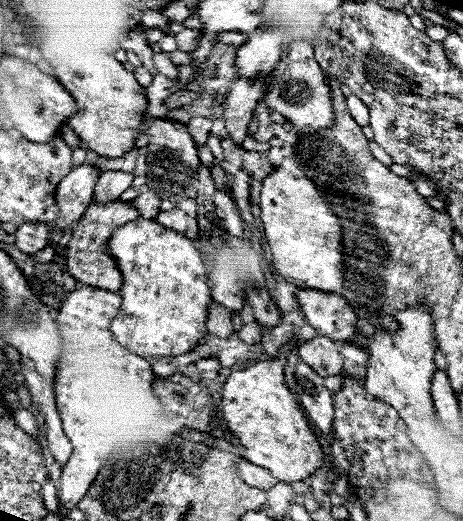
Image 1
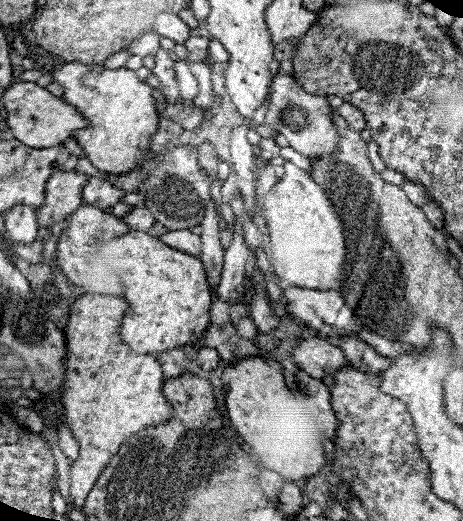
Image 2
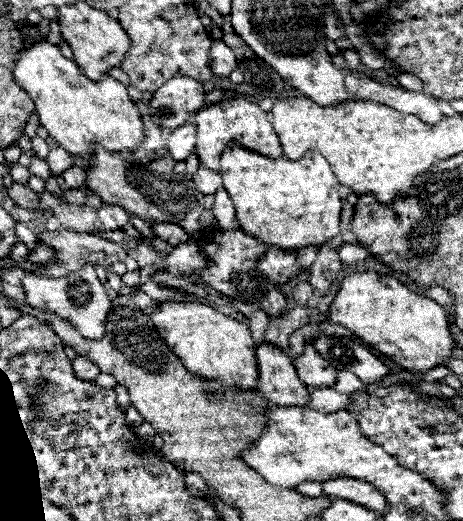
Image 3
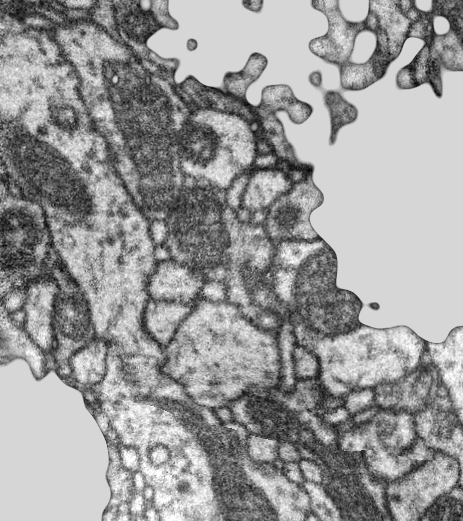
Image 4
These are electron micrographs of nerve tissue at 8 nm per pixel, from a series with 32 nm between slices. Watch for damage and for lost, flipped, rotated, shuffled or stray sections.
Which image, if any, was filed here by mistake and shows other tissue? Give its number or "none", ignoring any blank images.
4

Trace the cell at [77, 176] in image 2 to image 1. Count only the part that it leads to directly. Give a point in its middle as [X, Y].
[74, 195]

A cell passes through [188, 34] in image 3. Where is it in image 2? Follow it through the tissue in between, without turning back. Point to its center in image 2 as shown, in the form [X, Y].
[10, 173]

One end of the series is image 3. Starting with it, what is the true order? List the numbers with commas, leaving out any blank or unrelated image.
3, 1, 2

